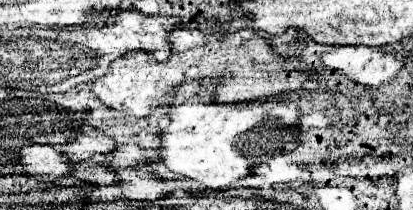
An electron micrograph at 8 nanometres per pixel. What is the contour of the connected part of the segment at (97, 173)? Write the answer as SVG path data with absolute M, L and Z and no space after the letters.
M76 164L76 172L74 176L86 184L94 184L94 186L112 186L114 184L114 170L108 170L104 166L98 166L98 164L86 164L84 170L82 170L82 164L78 166Z

